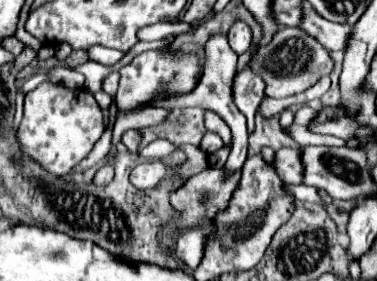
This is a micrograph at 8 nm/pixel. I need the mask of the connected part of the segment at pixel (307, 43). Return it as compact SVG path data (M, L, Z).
M284 28L276 32L272 44L256 52L256 72L260 72L262 80L266 82L266 96L270 98L288 98L300 94L314 86L322 76L330 74L332 68L334 60L330 52L302 28Z

